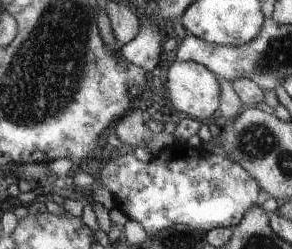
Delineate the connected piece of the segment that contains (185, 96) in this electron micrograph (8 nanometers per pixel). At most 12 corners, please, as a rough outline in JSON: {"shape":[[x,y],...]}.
{"shape":[[175,61],[164,104],[199,122],[213,119],[222,86],[211,69]]}

